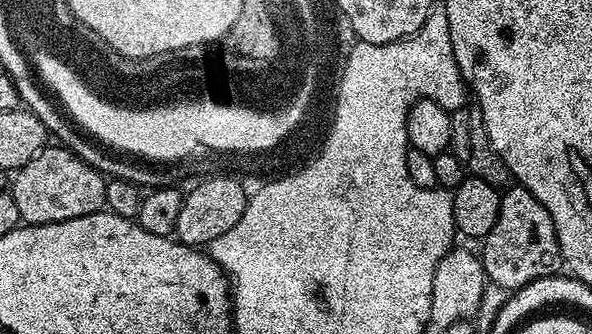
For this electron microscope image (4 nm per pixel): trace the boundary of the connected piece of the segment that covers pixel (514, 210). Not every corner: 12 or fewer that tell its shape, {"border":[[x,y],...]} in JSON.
{"border":[[525,186],[501,193],[482,239],[507,292],[562,270],[550,212]]}

